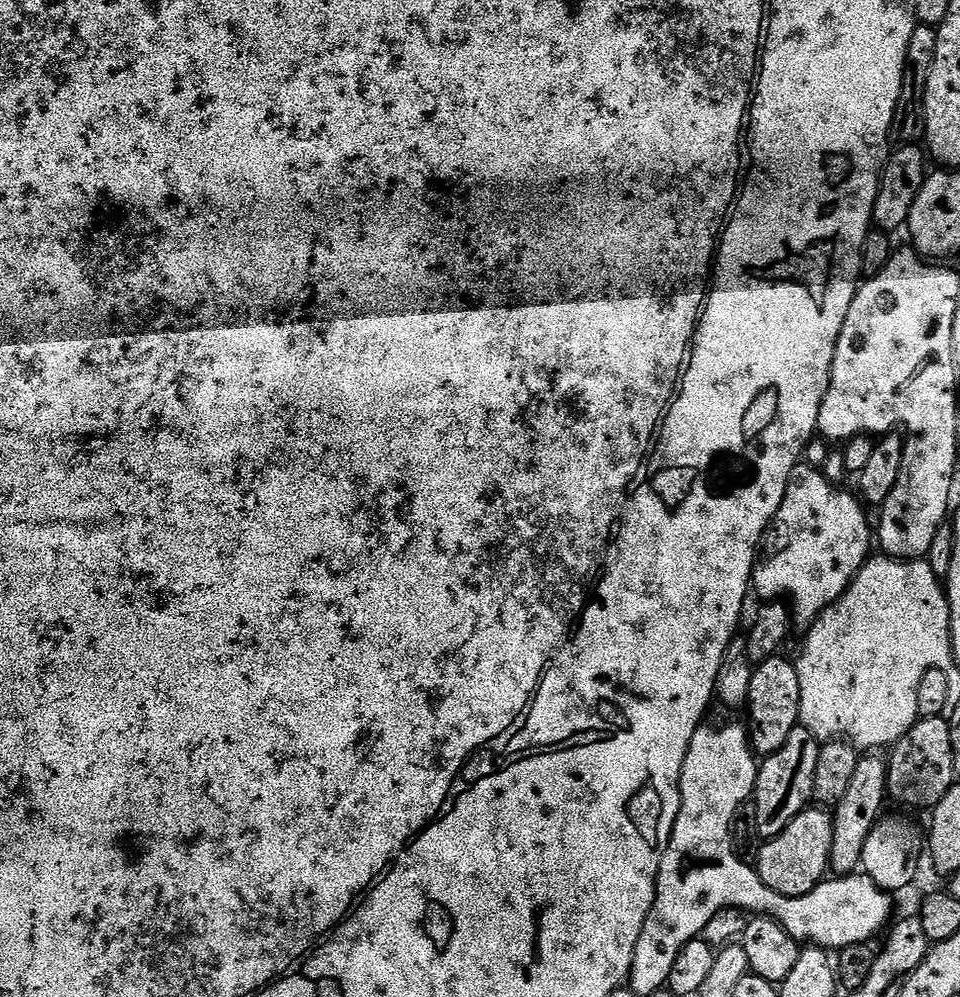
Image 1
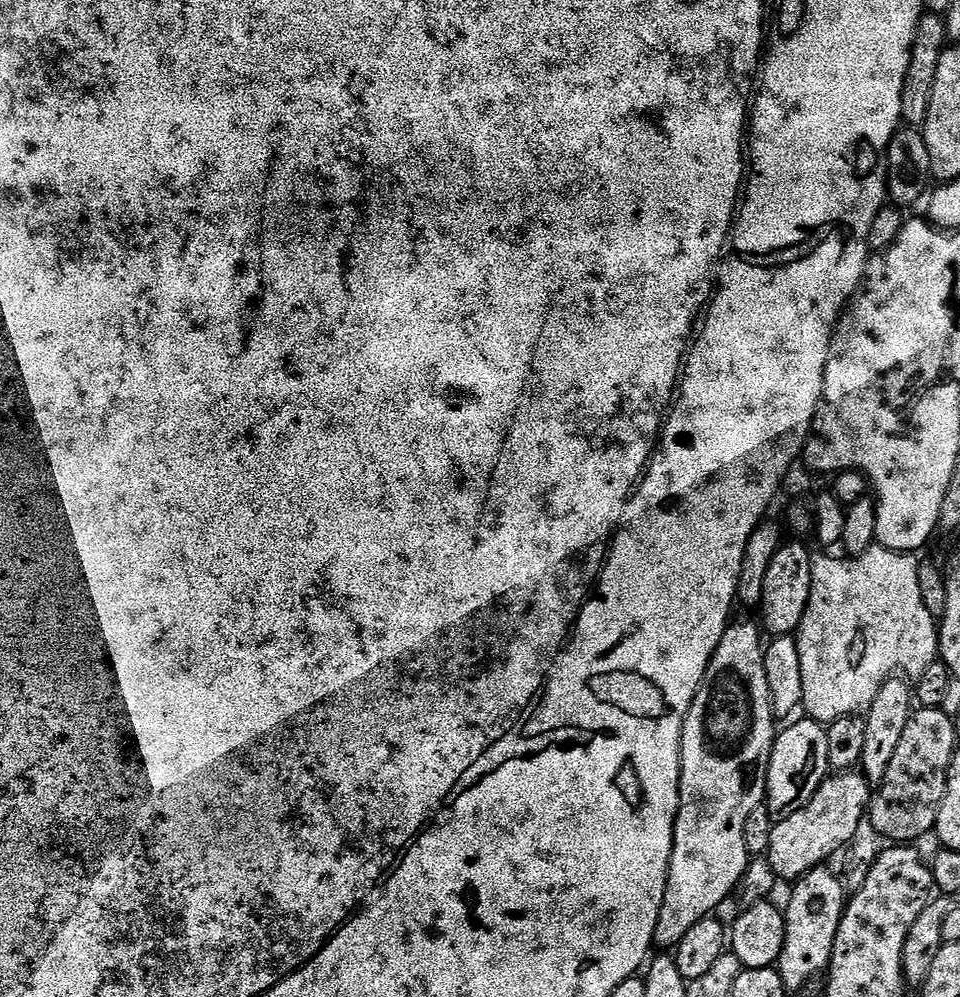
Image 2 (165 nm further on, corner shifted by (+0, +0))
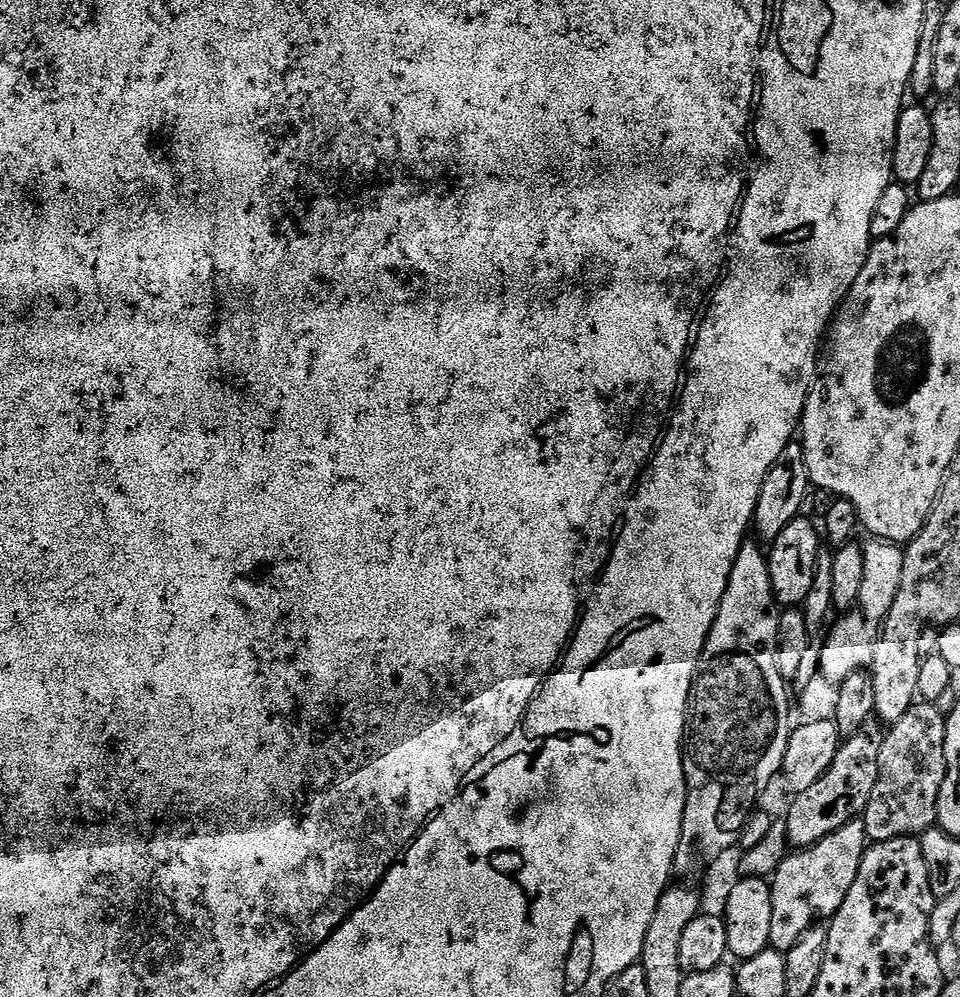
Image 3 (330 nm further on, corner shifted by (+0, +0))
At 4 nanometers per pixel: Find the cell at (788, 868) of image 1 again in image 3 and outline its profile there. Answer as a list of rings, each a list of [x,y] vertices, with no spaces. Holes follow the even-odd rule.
[[[875,719],[868,720],[866,726],[858,730],[858,734],[847,737],[841,743],[826,774],[822,774],[822,778],[818,778],[818,782],[814,782],[810,790],[799,793],[792,800],[786,819],[788,843],[793,849],[799,850],[817,844],[850,821],[863,817],[870,802],[870,794],[874,794],[874,782],[878,782],[878,754],[882,754],[884,734],[885,729]]]

